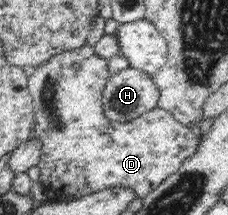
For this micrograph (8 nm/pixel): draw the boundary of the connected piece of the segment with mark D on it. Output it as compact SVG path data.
M87 44L49 58L29 74L28 90L32 96L36 120L34 130L42 143L37 182L42 184L46 192L65 199L87 196L111 186L122 186L143 198L168 176L175 174L183 161L197 151L200 138L189 126L181 124L173 114L162 108L155 107L129 122L111 122L102 109L102 93L111 76L108 59L99 57L95 48Z

